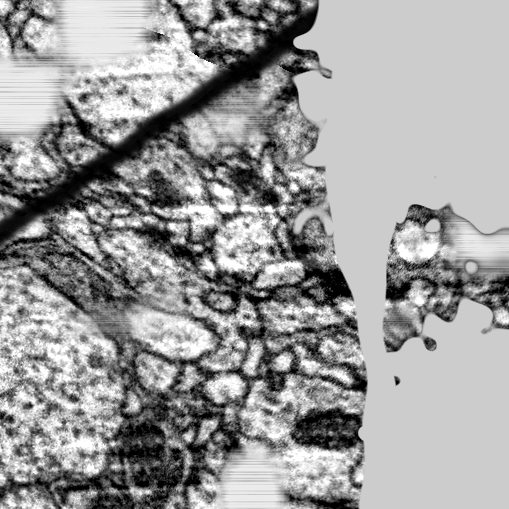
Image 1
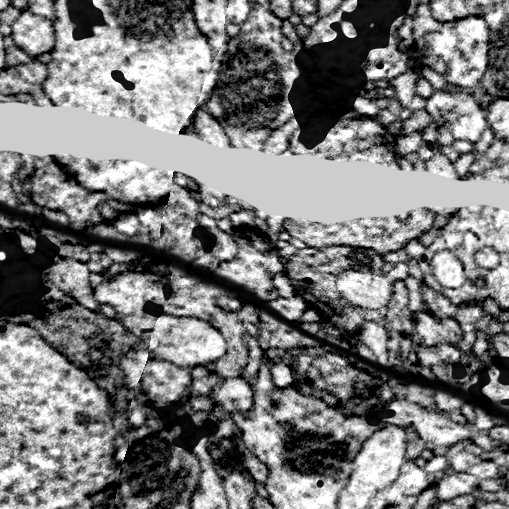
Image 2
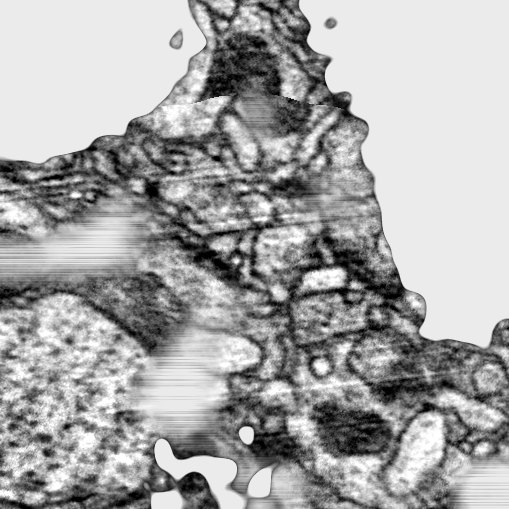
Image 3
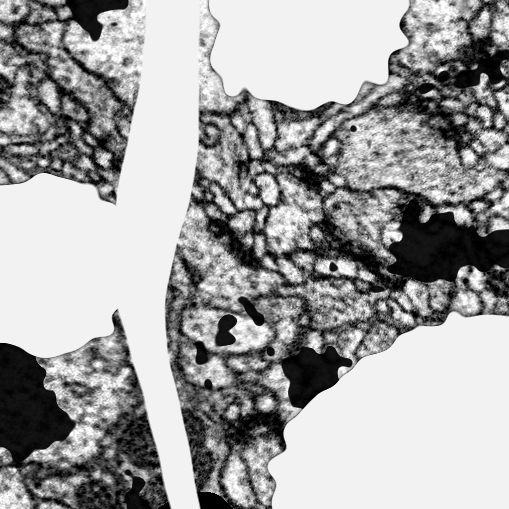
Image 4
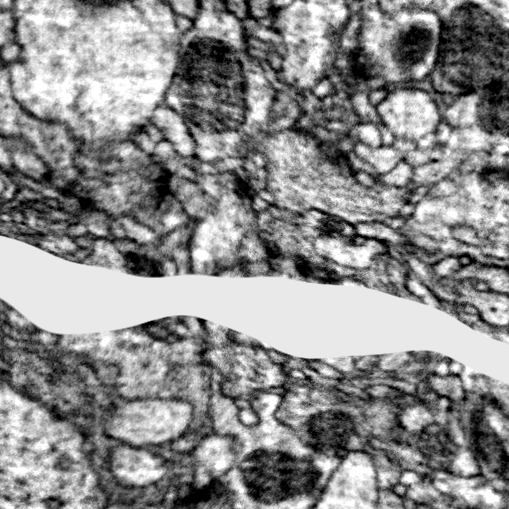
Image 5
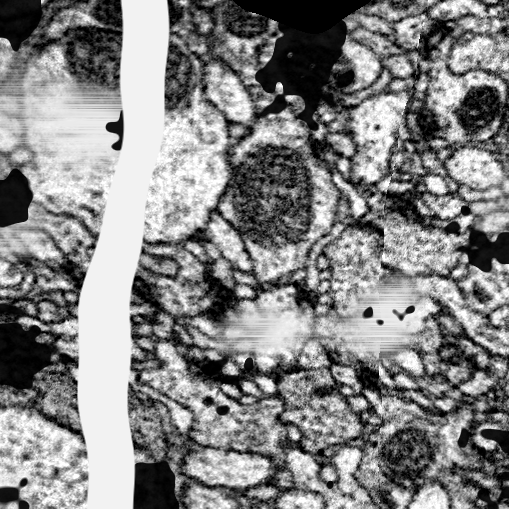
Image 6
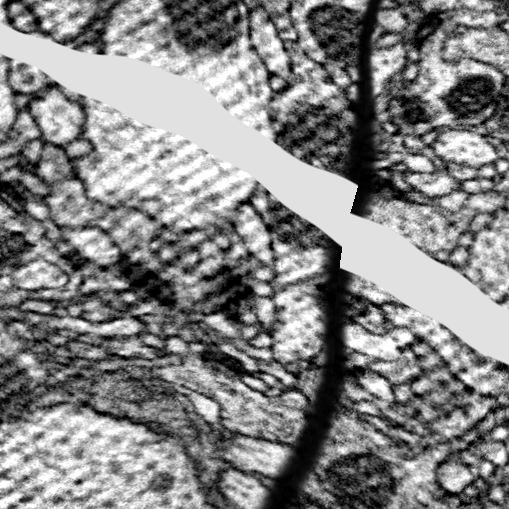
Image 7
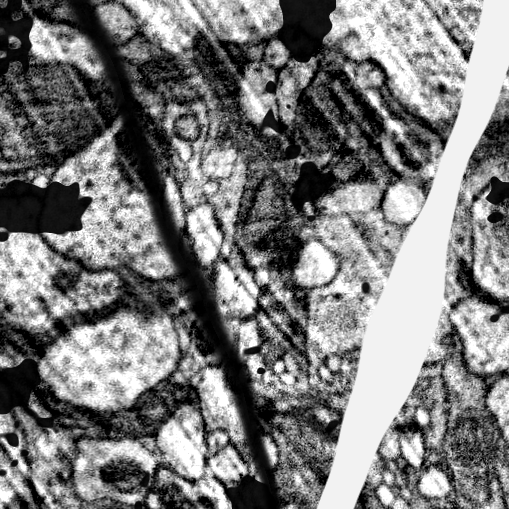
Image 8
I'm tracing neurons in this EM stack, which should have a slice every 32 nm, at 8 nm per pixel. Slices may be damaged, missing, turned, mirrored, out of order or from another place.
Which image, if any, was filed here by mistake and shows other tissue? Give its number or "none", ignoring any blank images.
8

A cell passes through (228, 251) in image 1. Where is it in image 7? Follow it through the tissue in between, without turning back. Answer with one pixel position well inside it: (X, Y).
(337, 161)

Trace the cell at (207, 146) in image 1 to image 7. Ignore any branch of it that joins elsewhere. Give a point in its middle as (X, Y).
(251, 227)

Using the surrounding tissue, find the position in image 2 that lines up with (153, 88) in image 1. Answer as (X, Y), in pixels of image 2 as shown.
(139, 92)

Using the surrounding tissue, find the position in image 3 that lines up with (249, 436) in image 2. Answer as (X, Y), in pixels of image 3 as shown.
(292, 428)

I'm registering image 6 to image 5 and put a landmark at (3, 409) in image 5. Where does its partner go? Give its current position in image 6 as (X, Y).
(32, 440)

